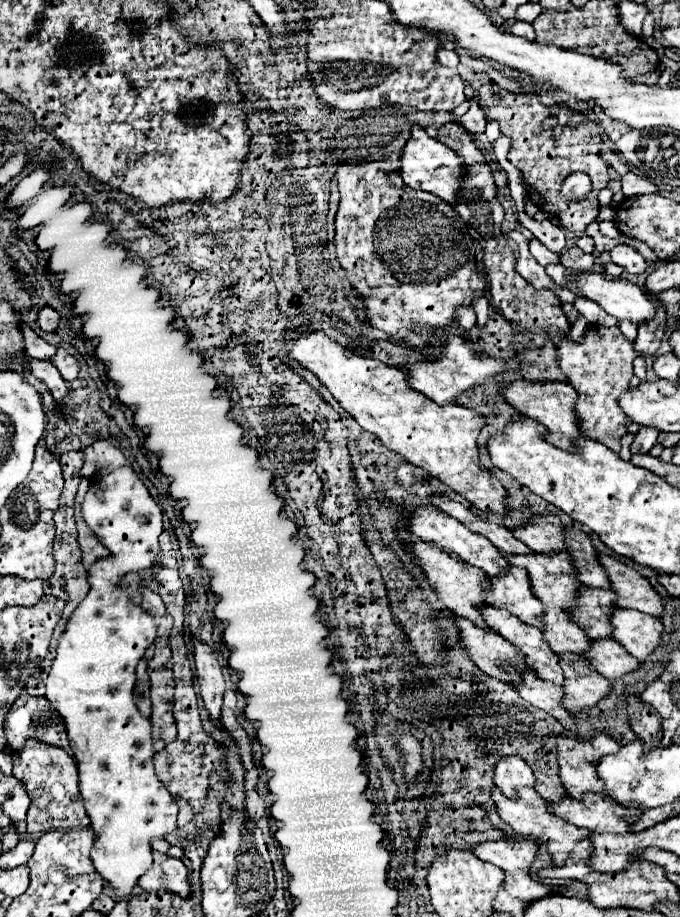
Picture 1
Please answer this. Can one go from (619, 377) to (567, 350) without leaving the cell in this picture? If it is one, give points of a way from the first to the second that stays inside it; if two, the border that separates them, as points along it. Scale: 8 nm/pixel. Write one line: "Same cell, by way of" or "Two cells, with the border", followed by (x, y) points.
Same cell, by way of (608, 378), (600, 373), (591, 368)

